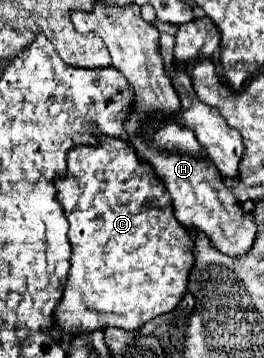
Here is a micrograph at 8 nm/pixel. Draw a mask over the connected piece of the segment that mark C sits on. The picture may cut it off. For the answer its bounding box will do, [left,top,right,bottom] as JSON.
[56,135,194,338]

